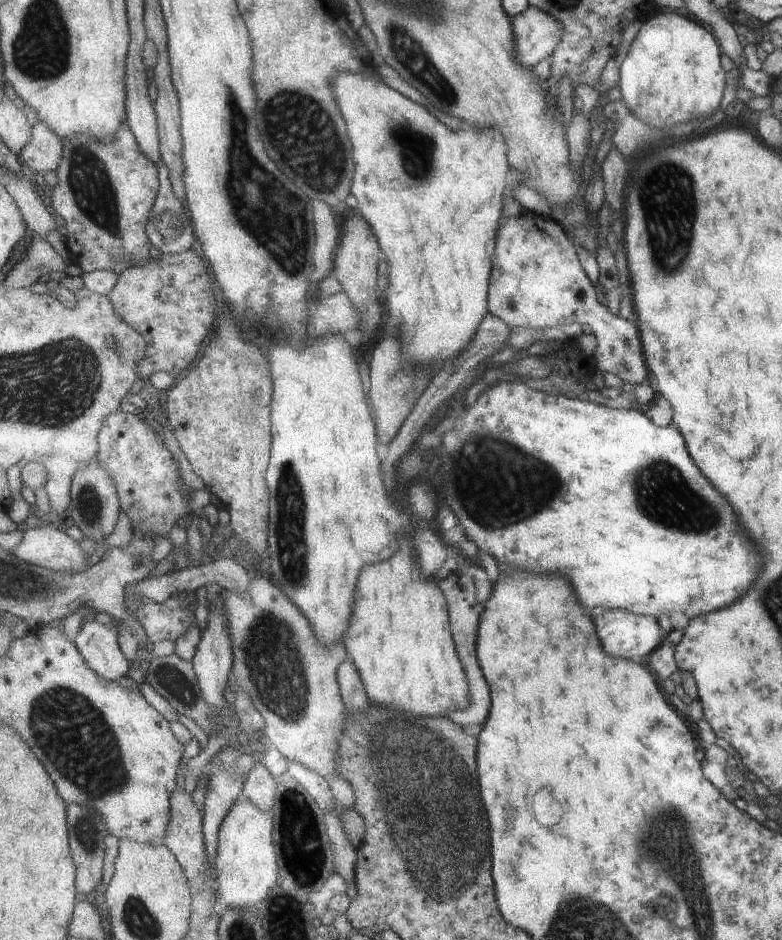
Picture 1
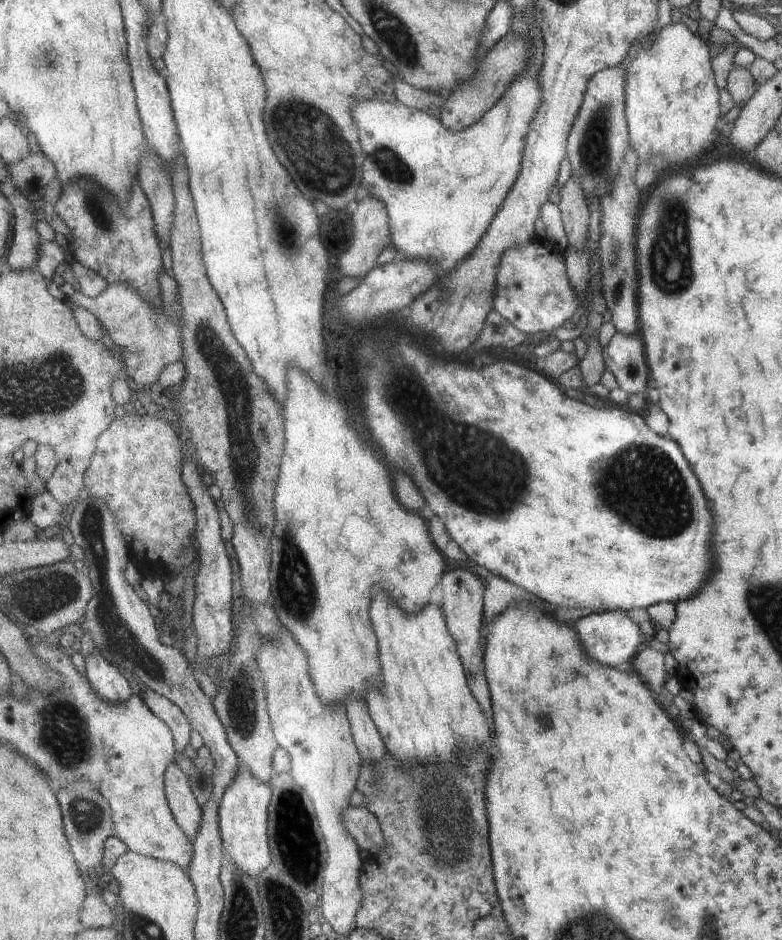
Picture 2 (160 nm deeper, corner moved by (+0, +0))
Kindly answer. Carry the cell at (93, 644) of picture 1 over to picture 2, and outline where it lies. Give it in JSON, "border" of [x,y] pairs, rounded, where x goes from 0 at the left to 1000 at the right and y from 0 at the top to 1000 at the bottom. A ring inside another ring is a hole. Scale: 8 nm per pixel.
{"border":[[[120,690],[109,704],[110,721],[134,747],[161,748],[169,741],[165,723],[157,719],[153,711],[137,703],[127,693]]]}

